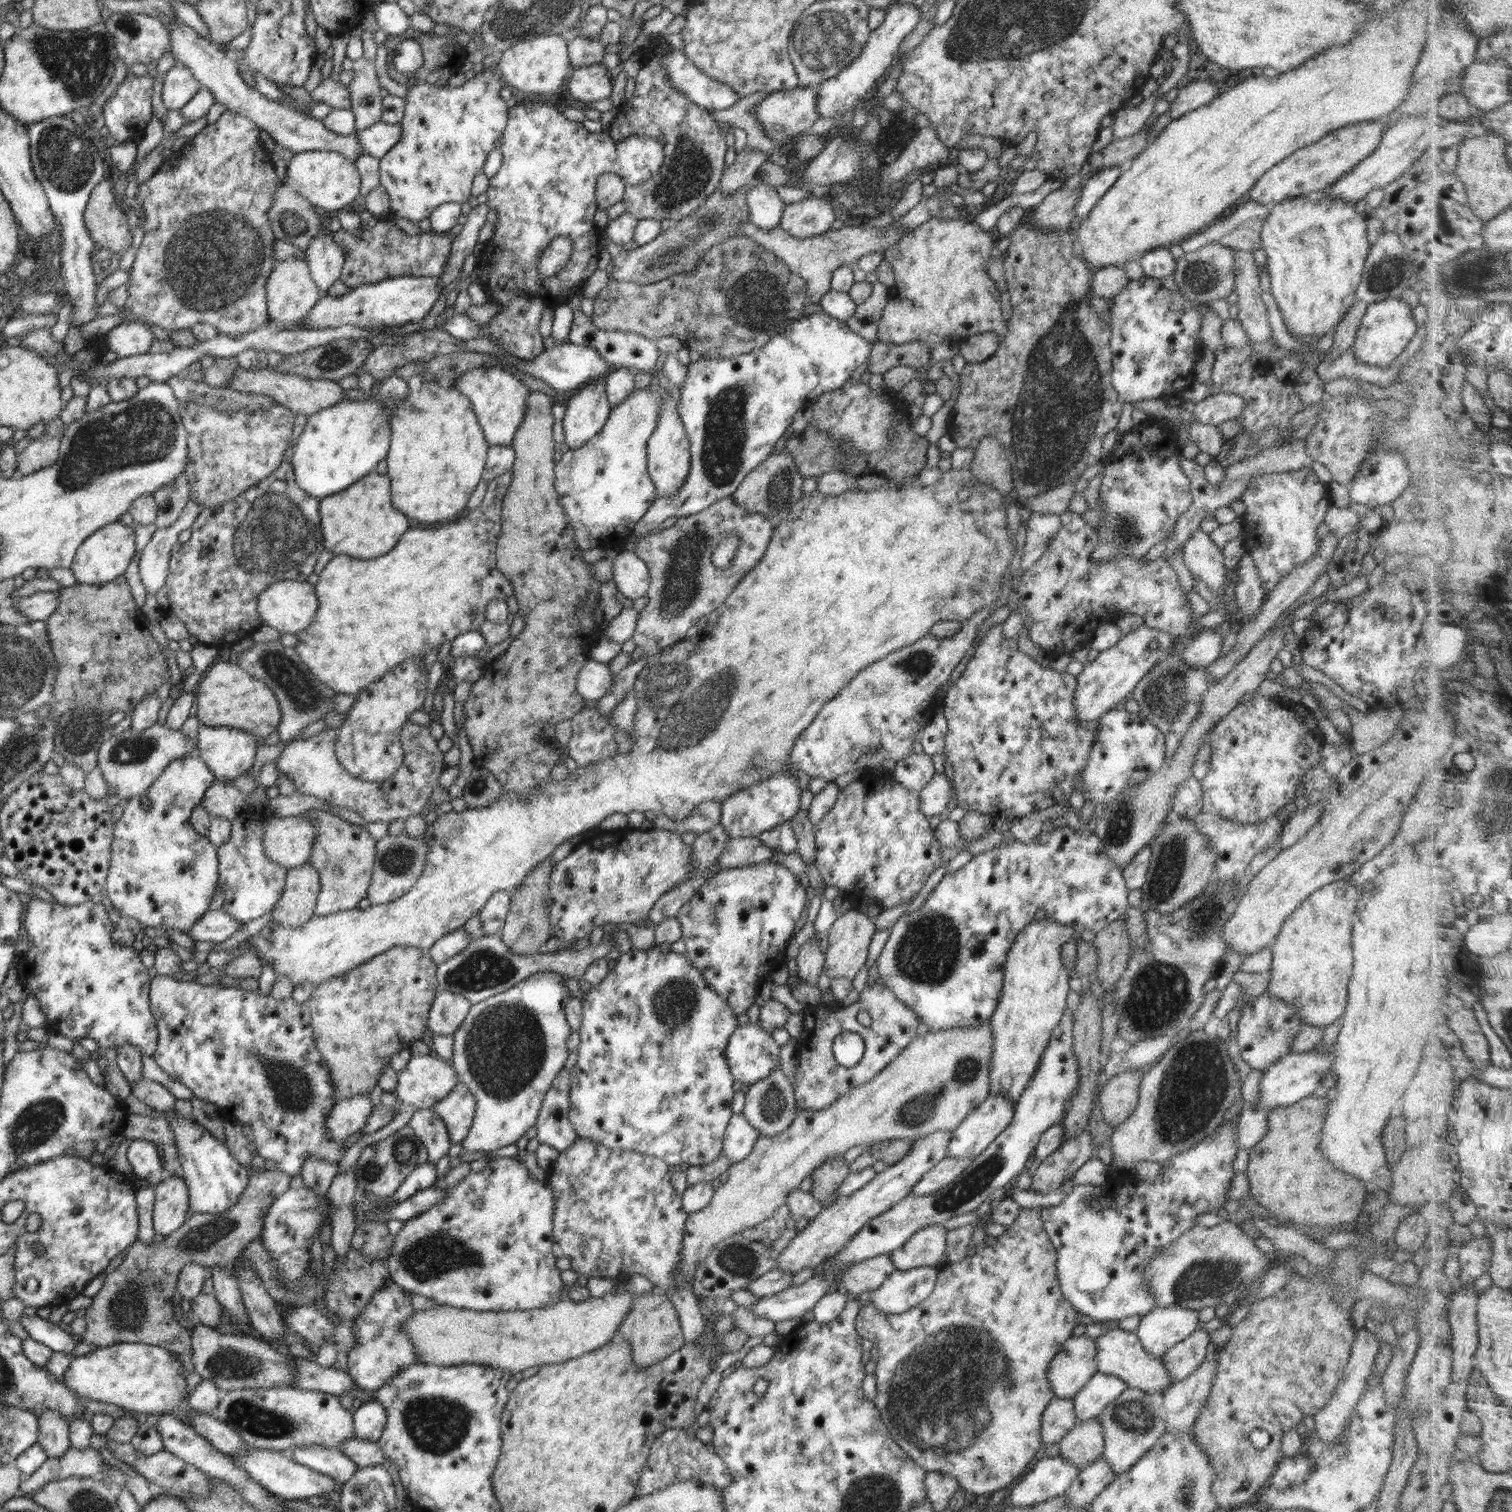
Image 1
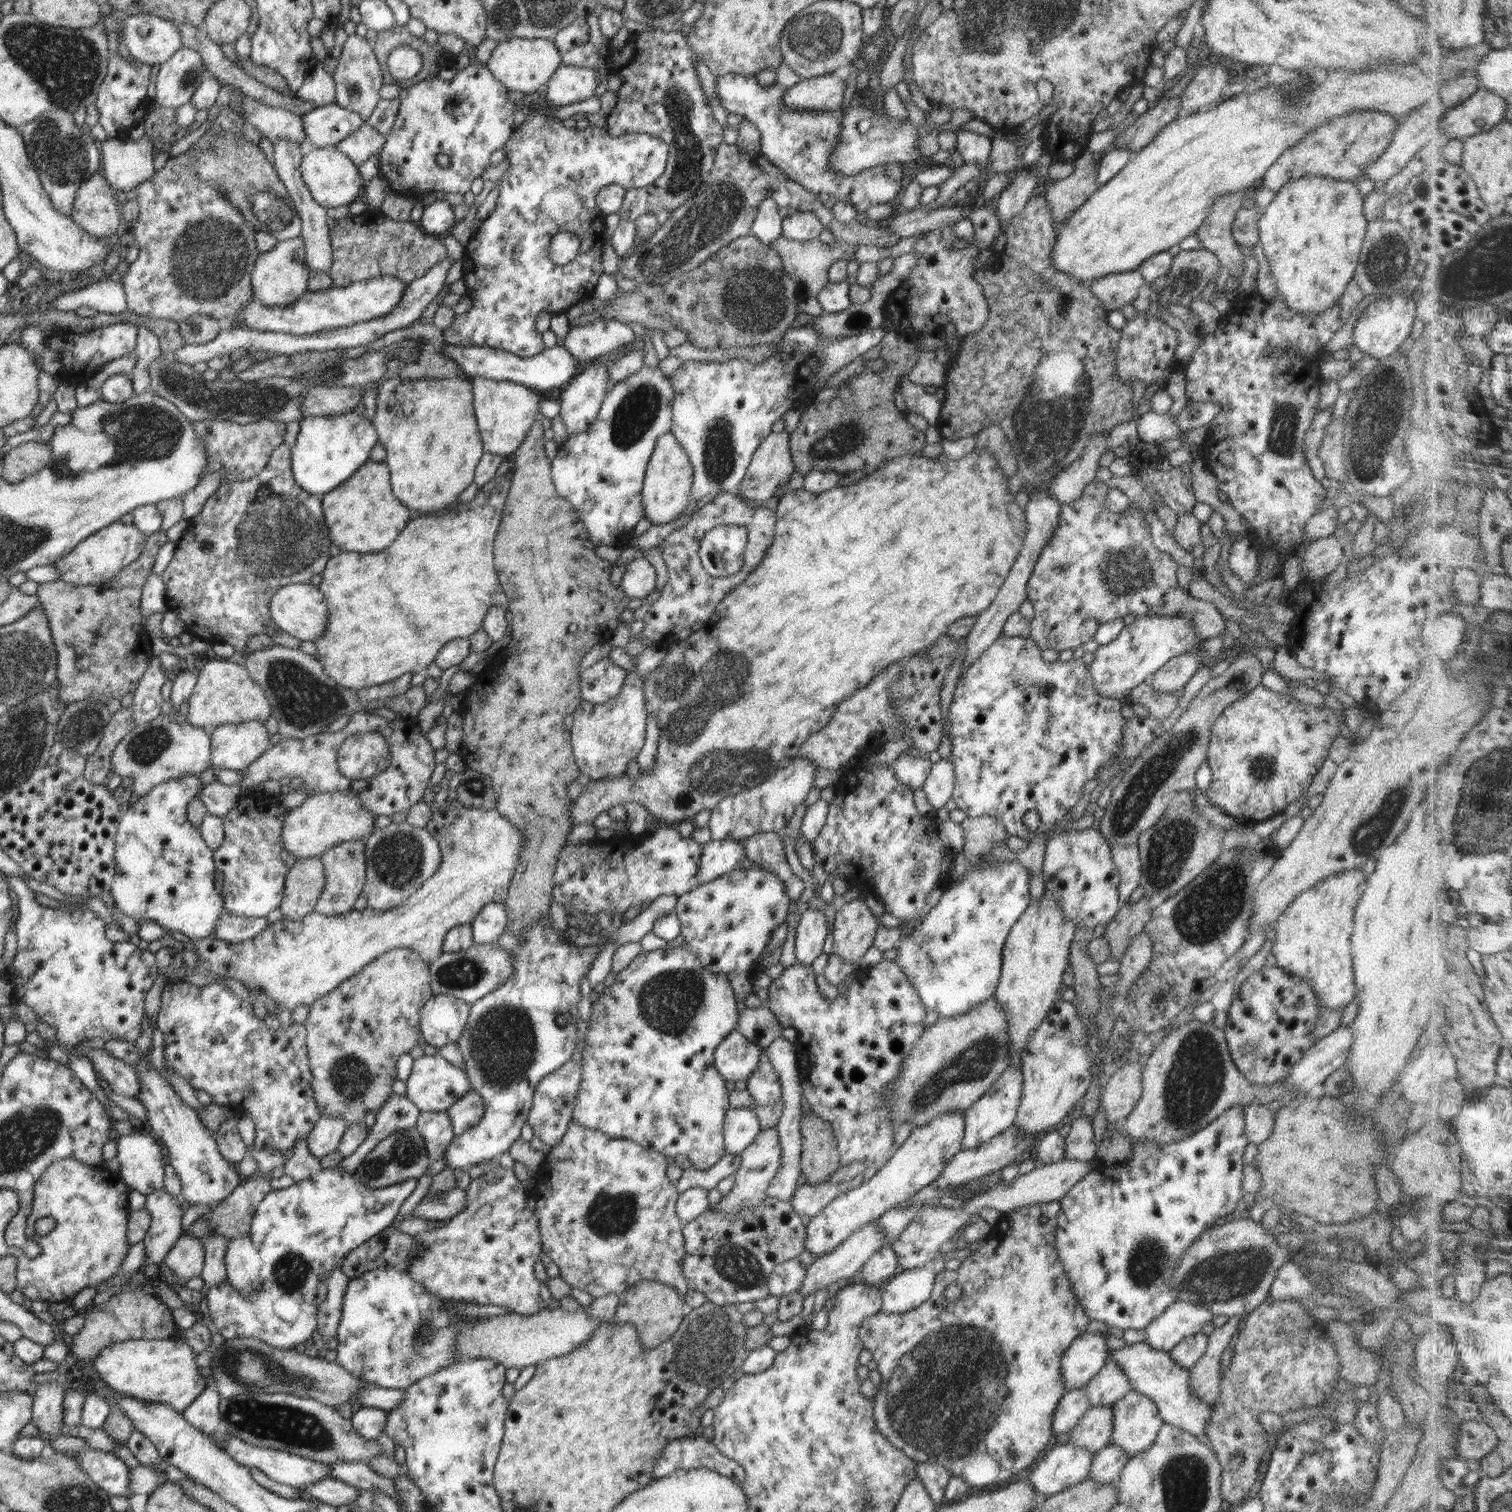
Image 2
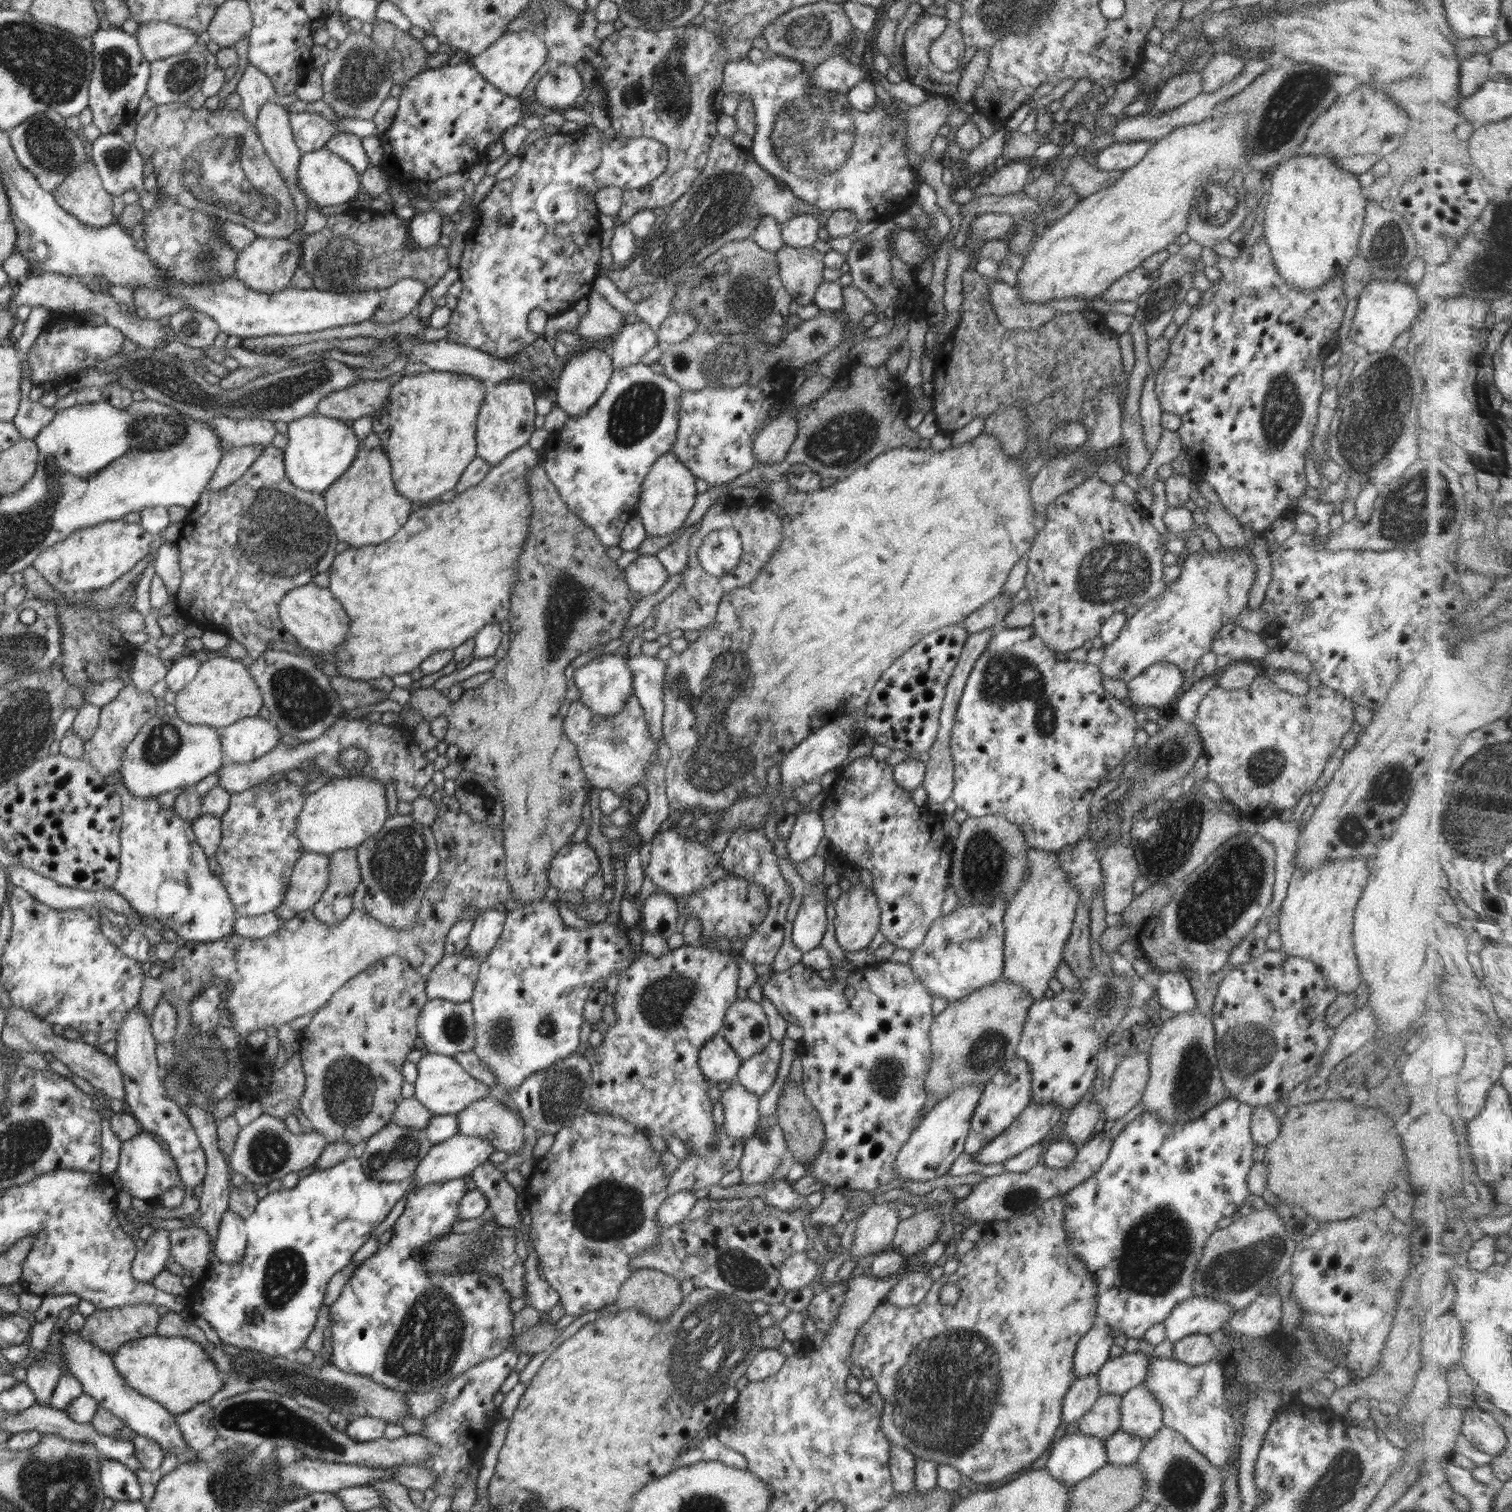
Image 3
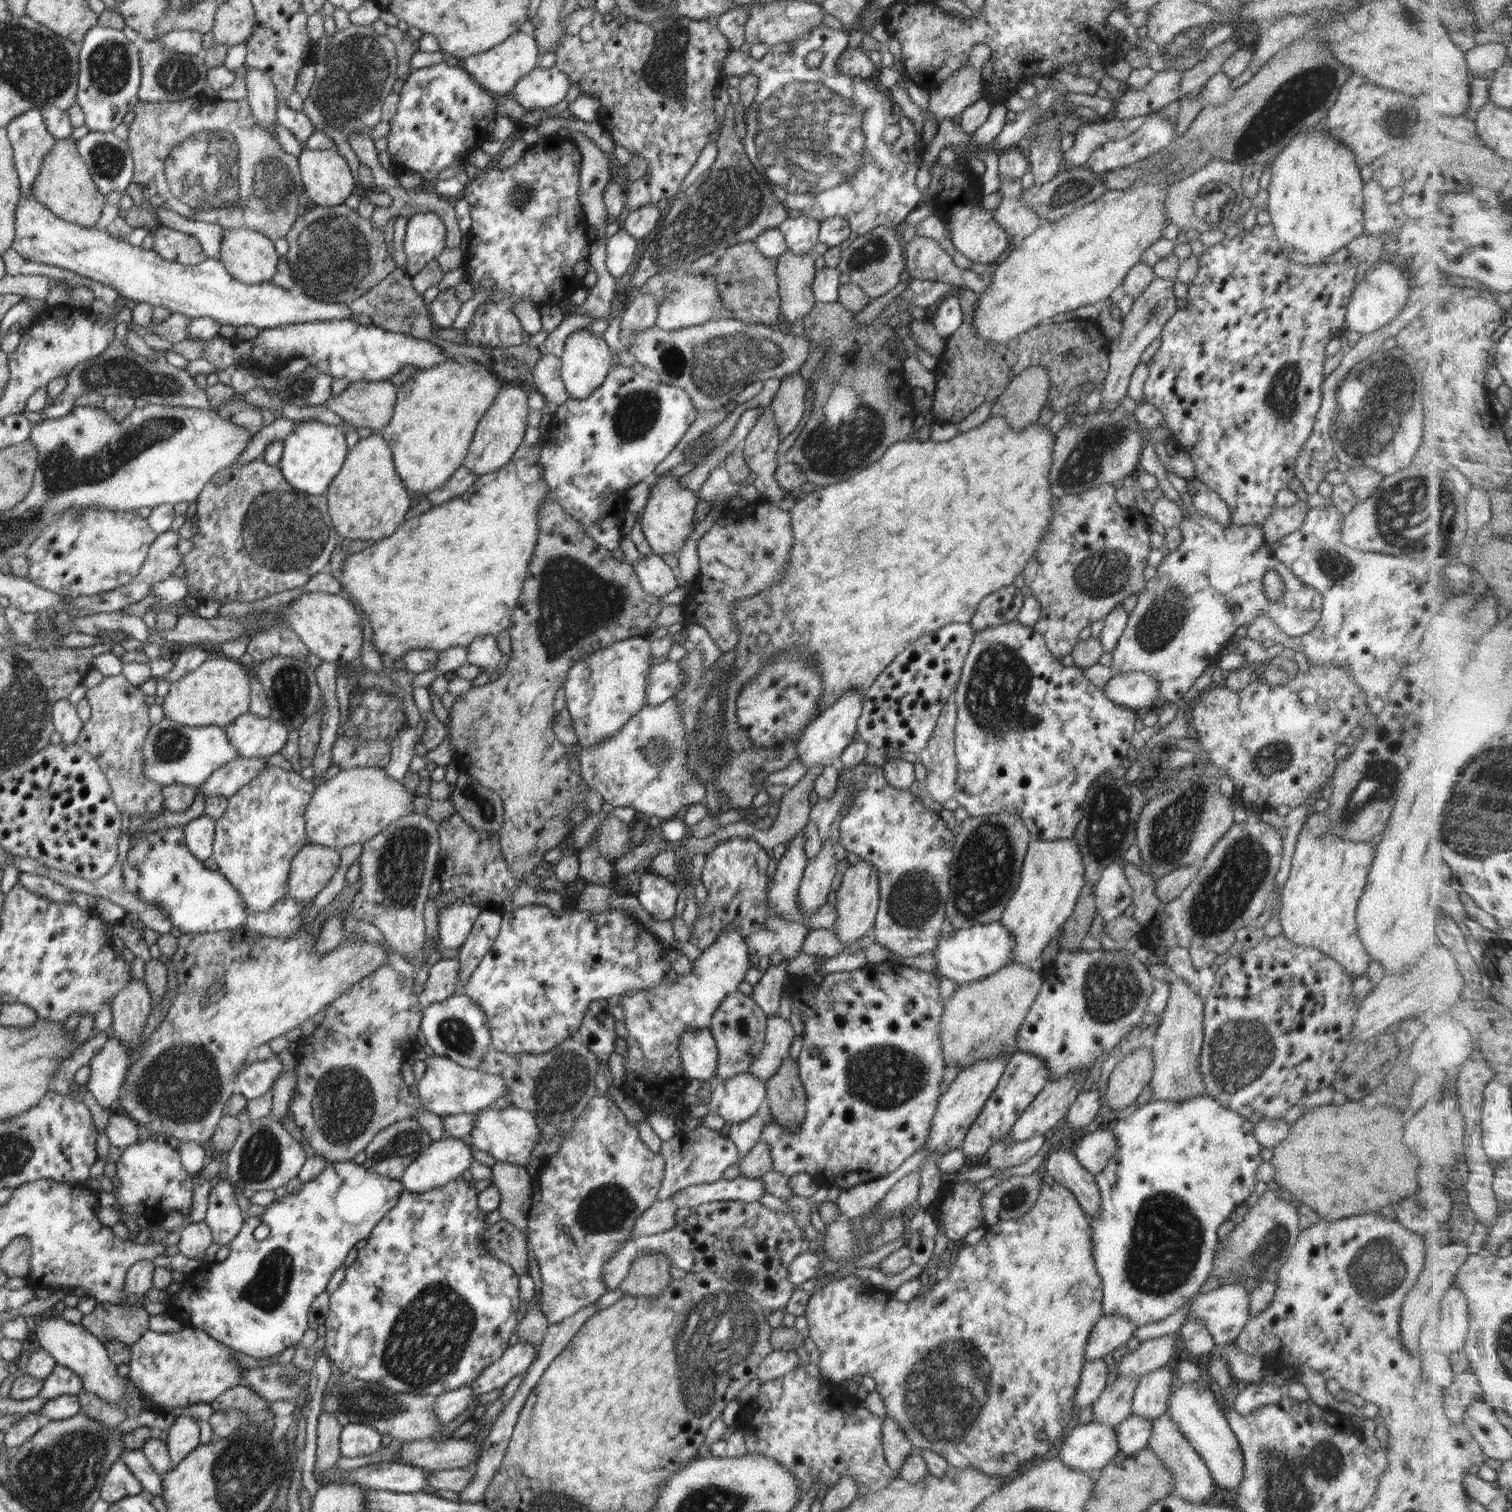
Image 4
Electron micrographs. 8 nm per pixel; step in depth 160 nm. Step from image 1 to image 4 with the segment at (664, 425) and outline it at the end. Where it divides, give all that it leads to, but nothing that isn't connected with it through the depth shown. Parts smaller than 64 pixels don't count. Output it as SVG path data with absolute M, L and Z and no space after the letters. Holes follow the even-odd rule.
M664 475L656 481L656 485L651 487L651 493L641 518L642 532L648 540L652 553L658 557L664 557L666 554L677 555L695 528L692 523L696 504L700 500L692 493L692 490L678 483L679 478Z

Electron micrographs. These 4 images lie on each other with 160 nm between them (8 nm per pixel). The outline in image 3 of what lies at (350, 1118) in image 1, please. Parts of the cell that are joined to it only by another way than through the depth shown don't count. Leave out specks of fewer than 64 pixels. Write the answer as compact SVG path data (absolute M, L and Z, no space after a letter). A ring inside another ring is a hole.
M263 1112L254 1122L241 1128L235 1143L235 1149L227 1156L231 1172L242 1174L245 1185L260 1187L268 1185L271 1180L282 1180L290 1172L304 1170L313 1166L323 1152L328 1141L316 1133L292 1134L278 1117Z

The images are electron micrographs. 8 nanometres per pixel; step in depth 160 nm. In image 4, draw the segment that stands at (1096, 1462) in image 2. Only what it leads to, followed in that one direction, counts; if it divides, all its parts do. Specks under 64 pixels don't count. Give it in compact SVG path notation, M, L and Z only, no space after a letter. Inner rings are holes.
M1132 1413L1115 1427L1119 1450L1134 1454L1148 1447L1153 1424L1144 1417Z

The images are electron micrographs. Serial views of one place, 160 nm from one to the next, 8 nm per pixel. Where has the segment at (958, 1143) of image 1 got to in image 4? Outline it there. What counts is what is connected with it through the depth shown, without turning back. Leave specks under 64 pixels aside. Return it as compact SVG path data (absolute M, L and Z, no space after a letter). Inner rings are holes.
M1014 1051L1011 1054L1008 1065L1000 1077L1000 1082L988 1097L984 1108L970 1126L961 1144L960 1149L969 1164L979 1164L986 1151L1010 1133L1018 1117L1049 1081L1049 1072L1044 1060L1028 1052Z

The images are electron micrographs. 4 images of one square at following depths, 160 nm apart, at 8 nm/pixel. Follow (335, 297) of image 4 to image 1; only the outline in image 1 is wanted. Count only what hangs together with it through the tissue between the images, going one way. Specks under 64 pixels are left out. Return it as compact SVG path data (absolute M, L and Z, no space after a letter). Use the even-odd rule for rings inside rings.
M384 218L378 219L371 229L362 226L360 237L355 237L343 228L332 235L345 258L339 279L350 288L399 276L438 277L445 269L451 251L451 241L443 233L431 231L412 236Z

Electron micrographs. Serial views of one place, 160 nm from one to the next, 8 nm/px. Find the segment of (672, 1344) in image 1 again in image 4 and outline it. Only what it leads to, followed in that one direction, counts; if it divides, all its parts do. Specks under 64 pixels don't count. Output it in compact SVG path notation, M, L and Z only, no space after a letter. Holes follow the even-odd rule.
M654 1251L637 1256L628 1276L619 1284L624 1295L655 1297L662 1294L669 1282L671 1264L664 1253Z

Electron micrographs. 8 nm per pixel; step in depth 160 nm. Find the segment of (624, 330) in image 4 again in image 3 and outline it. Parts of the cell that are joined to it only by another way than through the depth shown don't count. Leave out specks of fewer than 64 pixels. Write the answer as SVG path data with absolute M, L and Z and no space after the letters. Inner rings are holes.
M642 319L624 324L613 342L613 368L621 369L640 363L642 356L657 344L657 335Z

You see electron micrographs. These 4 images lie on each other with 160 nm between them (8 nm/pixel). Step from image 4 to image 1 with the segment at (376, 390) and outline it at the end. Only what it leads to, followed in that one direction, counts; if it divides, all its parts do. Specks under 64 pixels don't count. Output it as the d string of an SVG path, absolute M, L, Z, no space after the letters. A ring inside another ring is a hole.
M238 367L227 385L243 393L260 393L271 396L276 404L288 407L295 415L304 414L307 417L346 399L345 392L337 381L318 378L308 379L289 372L278 372L270 367L267 369Z

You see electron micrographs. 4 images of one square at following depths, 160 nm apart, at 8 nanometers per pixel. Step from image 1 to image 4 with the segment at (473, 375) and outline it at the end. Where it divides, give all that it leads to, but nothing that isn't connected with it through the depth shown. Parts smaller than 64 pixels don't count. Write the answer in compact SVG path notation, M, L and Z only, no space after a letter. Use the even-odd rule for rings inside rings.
M518 383L502 384L492 406L478 421L463 462L464 466L467 466L474 474L479 476L496 472L512 460L516 449L523 444L522 440L524 440L524 432L527 428L526 416L528 416L528 409L530 409L528 399L528 394L522 390Z

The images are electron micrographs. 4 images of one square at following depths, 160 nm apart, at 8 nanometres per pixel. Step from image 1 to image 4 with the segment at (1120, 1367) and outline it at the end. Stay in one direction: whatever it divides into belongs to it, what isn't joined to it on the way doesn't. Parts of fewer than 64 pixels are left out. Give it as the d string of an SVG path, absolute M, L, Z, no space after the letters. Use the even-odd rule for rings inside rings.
M1203 1372L1198 1383L1174 1385L1169 1396L1167 1413L1206 1463L1210 1476L1219 1490L1219 1495L1222 1491L1236 1490L1240 1485L1244 1468L1243 1452L1236 1435L1230 1428L1222 1406L1218 1404L1209 1389L1208 1381Z

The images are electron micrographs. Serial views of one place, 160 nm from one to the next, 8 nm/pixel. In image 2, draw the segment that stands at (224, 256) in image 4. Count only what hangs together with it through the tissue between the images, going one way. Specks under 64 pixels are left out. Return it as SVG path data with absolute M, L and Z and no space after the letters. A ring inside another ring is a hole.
M301 236L278 241L274 248L261 252L255 260L251 272L253 294L263 305L282 308L308 291L307 280L310 270L305 261L305 242Z

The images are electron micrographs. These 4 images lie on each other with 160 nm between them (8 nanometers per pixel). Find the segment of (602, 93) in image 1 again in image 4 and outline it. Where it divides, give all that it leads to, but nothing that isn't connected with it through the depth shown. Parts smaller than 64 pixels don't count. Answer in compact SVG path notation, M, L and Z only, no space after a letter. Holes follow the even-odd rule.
M556 66L534 68L514 85L511 96L529 112L537 113L561 103L571 87L570 79Z

